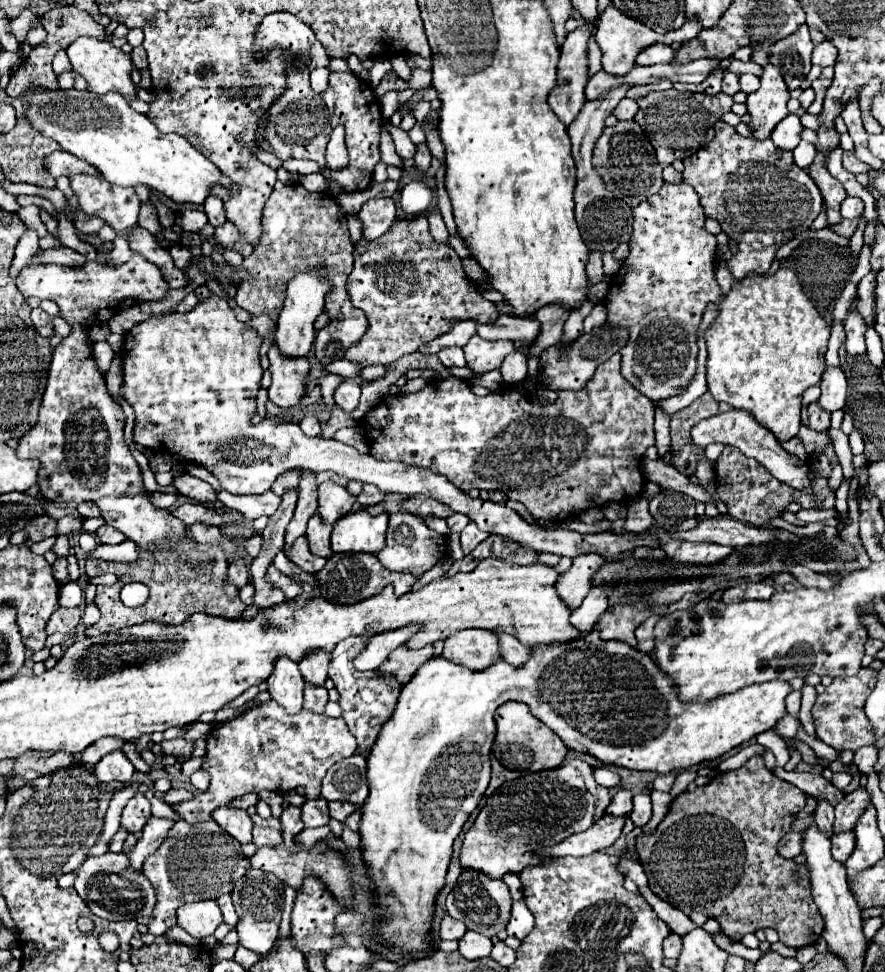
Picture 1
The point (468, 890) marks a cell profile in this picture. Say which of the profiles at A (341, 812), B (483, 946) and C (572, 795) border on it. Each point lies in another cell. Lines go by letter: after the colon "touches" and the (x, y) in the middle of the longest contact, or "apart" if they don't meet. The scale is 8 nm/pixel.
A: apart
B: touches (479, 932)
C: touches (483, 873)

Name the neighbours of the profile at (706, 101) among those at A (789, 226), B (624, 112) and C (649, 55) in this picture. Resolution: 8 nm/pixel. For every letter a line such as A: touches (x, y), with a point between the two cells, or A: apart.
A: touches (707, 143)
B: touches (638, 109)
C: apart

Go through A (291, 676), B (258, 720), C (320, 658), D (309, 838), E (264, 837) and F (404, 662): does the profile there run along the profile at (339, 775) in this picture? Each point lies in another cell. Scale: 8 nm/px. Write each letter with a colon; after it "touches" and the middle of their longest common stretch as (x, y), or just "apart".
A: apart
B: touches (330, 767)
C: apart
D: apart
E: apart
F: apart

